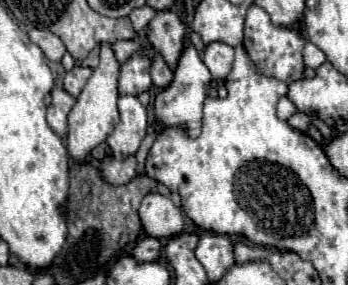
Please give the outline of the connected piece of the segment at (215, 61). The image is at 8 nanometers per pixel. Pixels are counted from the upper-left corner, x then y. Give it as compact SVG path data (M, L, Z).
M213 42L205 48L203 54L203 62L207 64L207 68L211 70L215 80L223 80L227 78L227 74L231 72L233 66L233 48L223 44L223 42Z

